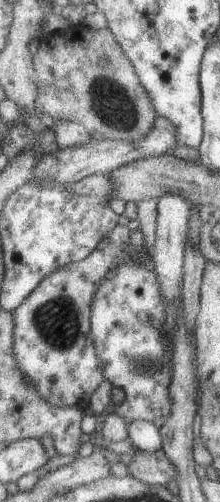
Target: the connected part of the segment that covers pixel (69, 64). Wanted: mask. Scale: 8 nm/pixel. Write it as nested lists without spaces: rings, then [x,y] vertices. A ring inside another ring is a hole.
[[[81,24],[72,26],[68,32],[46,36],[40,40],[40,48],[33,55],[33,66],[37,75],[35,110],[50,115],[55,122],[66,120],[82,124],[96,141],[134,141],[153,128],[158,115],[152,100],[109,29],[91,30]]]

